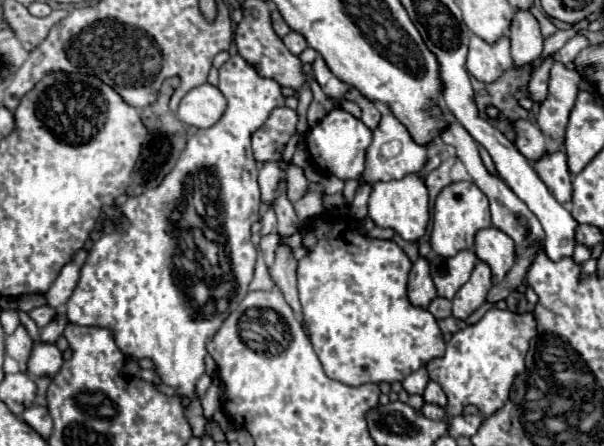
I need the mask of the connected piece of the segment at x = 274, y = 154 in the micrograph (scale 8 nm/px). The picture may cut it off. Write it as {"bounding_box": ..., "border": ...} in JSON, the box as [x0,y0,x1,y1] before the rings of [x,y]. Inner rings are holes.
{"bounding_box":[252,107,296,163],"border":[[[276,107],[266,123],[252,133],[252,151],[258,163],[280,161],[288,139],[296,133],[296,111],[288,107]]]}

